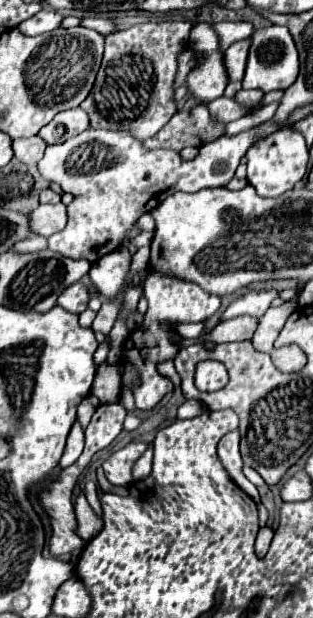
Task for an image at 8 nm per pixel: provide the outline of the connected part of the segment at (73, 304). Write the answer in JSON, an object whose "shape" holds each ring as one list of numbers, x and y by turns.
{"shape":[[76,283,76,285,72,285,72,287,68,287,60,297,58,297,58,305,62,307,62,309,66,309,68,313,82,313,86,307,88,307,88,299,90,299,90,295,88,295,88,291,86,291,86,287,82,287,80,283]]}

